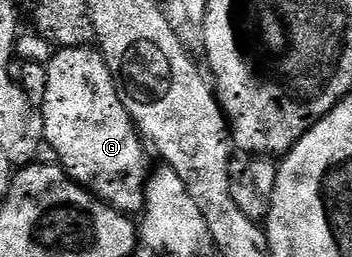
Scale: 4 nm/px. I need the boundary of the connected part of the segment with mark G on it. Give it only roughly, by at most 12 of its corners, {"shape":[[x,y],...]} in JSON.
{"shape":[[96,48],[45,65],[44,144],[126,215],[145,207],[146,142]]}

